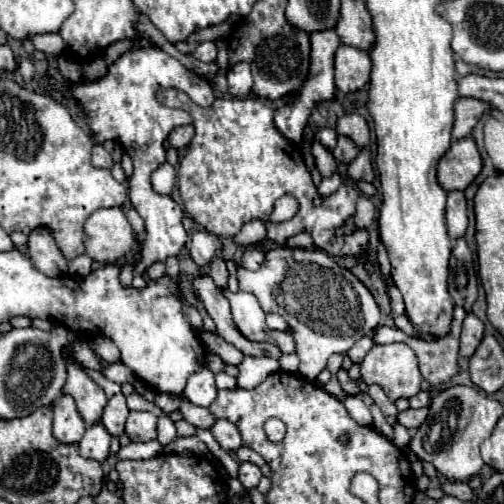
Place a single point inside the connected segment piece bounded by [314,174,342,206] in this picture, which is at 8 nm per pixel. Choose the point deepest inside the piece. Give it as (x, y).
(329, 185)

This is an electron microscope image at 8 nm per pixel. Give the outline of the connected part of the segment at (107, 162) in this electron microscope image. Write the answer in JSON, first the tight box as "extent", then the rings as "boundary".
{"extent":[92,144,114,168],"boundary":[[[94,144],[94,148],[92,148],[92,164],[96,168],[112,168],[114,162],[112,162],[108,150],[102,144]]]}

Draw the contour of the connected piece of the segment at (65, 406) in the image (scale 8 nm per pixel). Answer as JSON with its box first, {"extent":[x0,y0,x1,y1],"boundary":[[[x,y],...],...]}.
{"extent":[54,396,86,444],"boundary":[[[60,396],[54,404],[54,438],[64,444],[76,444],[86,430],[82,416],[76,410],[72,396]]]}

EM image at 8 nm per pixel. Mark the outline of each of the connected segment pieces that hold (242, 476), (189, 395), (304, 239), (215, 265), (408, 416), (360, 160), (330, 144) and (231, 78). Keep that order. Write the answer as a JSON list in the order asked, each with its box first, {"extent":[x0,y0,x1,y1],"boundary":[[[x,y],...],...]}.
[{"extent":[238,462,262,490],"boundary":[[[242,462],[242,464],[240,464],[238,480],[242,482],[242,486],[244,486],[246,490],[256,488],[258,482],[260,482],[260,478],[262,478],[262,472],[260,472],[258,466],[254,466],[254,464],[250,464],[250,462]]]},{"extent":[184,368,216,408],"boundary":[[[202,368],[200,372],[192,374],[188,378],[188,384],[184,388],[184,398],[190,400],[196,406],[208,408],[216,398],[216,384],[214,374],[208,368]]]},{"extent":[286,233,312,248],"boundary":[[[300,233],[293,236],[286,242],[290,248],[310,248],[312,246],[312,236],[308,233]]]},{"extent":[210,258,228,288],"boundary":[[[214,258],[214,260],[212,260],[212,264],[210,264],[210,276],[212,276],[212,280],[214,280],[220,288],[226,288],[228,270],[226,270],[224,258]]]},{"extent":[398,408,428,430],"boundary":[[[408,408],[408,410],[398,414],[398,422],[402,426],[406,426],[408,430],[414,430],[414,428],[418,428],[426,420],[426,416],[428,416],[428,408],[420,408],[420,410]]]},{"extent":[346,146,375,182],"boundary":[[[366,146],[360,150],[360,154],[356,156],[356,160],[352,160],[352,162],[348,164],[346,174],[348,174],[348,178],[350,178],[352,182],[360,182],[360,180],[372,182],[372,180],[375,180],[372,162],[370,162],[370,150],[368,150]]]},{"extent":[316,128,336,150],"boundary":[[[322,128],[318,134],[316,134],[316,140],[326,146],[328,150],[332,150],[336,146],[336,132],[332,128]]]},{"extent":[228,62,252,98],"boundary":[[[240,62],[228,70],[228,94],[236,98],[246,98],[250,96],[252,88],[252,74],[250,66],[246,62]]]}]

